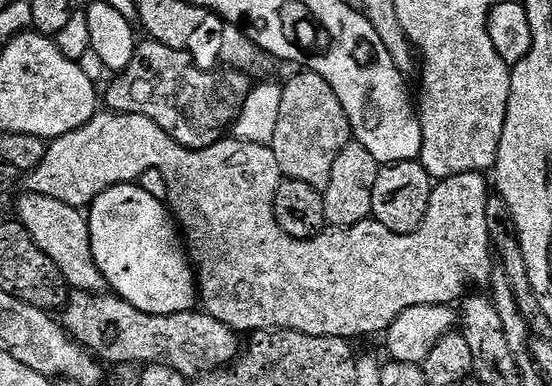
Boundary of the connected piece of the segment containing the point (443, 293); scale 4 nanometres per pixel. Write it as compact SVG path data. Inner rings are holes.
M100 110L97 111L94 118L90 118L90 122L86 122L86 126L82 126L78 130L70 130L70 134L62 134L57 140L51 141L45 147L42 162L26 177L26 183L28 183L26 188L28 192L37 192L46 198L58 198L58 202L66 202L70 206L84 210L95 202L98 194L102 194L119 184L133 183L146 170L158 170L162 174L162 178L166 178L166 186L168 187L166 204L178 225L179 231L182 233L190 263L196 274L199 303L202 305L203 311L207 312L209 316L218 318L218 322L230 326L238 334L251 334L261 330L279 330L282 332L301 332L311 336L337 336L352 342L355 341L355 336L376 336L379 332L380 335L387 333L388 328L394 322L394 318L398 318L398 314L402 314L402 310L410 310L410 306L430 306L431 304L452 306L469 290L475 289L472 288L475 284L487 285L491 281L494 275L494 269L492 269L492 264L494 268L494 253L490 230L486 226L486 206L490 195L490 184L489 181L488 184L484 181L485 177L481 173L467 172L439 181L432 189L430 206L426 210L426 218L422 222L422 226L418 226L418 230L414 230L410 234L399 236L390 230L386 230L386 226L382 226L376 220L369 218L349 228L329 227L310 240L299 240L290 234L286 234L286 230L282 230L282 226L278 226L278 218L274 214L274 198L282 177L278 166L278 158L274 158L271 147L267 144L242 142L235 138L227 139L220 140L217 144L210 145L209 148L183 148L176 136L166 134L166 130L162 130L162 126L150 122L150 118L140 116L137 112L121 114L121 112L111 110Z

